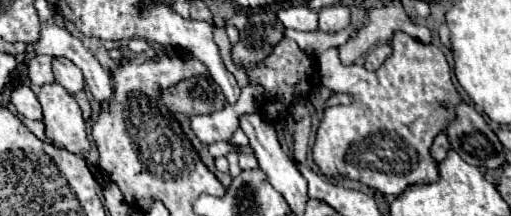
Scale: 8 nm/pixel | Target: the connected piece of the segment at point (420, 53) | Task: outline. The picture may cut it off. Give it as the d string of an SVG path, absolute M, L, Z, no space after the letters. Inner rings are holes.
M395 32L391 48L391 56L375 72L356 64L343 65L337 48L323 50L318 57L321 84L349 92L353 100L349 106L325 108L313 146L313 160L325 178L349 178L383 194L397 196L409 184L438 180L438 163L429 156L429 146L443 130L445 120L453 116L453 106L461 98L451 82L447 58L437 46L421 44L405 32ZM447 96L449 110L441 108Z

